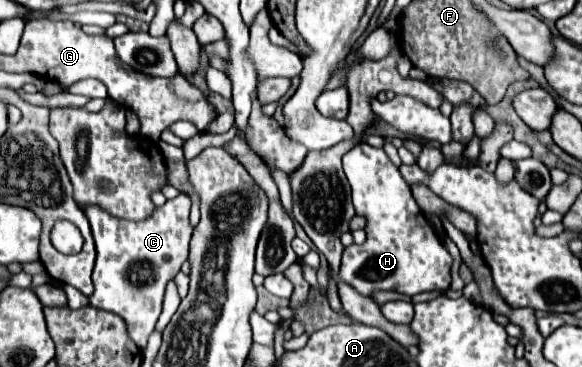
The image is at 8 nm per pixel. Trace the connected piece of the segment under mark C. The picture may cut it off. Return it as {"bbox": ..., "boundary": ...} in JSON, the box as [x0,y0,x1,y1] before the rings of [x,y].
{"bbox":[82,192,192,348],"boundary":[[[180,192],[140,222],[114,218],[100,206],[84,206],[82,210],[92,226],[98,252],[92,272],[94,292],[88,298],[90,306],[122,316],[128,324],[130,338],[138,348],[146,348],[146,340],[162,312],[164,288],[180,272],[182,262],[188,258],[188,242],[192,236],[192,226],[188,222],[190,198]]]}

